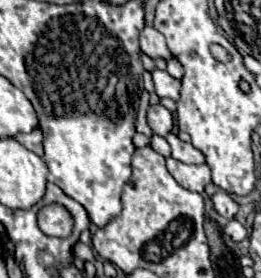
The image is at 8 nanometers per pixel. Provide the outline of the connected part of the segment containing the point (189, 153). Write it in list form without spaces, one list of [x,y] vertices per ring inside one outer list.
[[[169,133],[167,143],[173,149],[173,159],[177,159],[181,163],[205,163],[205,155],[199,149],[195,149],[191,143],[181,141],[177,135]]]

